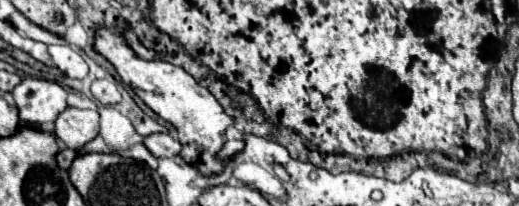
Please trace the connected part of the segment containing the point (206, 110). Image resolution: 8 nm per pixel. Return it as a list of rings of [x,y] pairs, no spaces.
[[[98,27],[94,33],[94,51],[100,53],[112,67],[126,87],[130,87],[156,115],[164,121],[172,123],[178,131],[178,139],[182,143],[180,155],[192,163],[200,173],[214,175],[222,171],[222,161],[218,161],[216,153],[224,145],[226,129],[232,125],[232,119],[224,113],[214,95],[202,87],[192,75],[188,75],[182,67],[176,67],[166,61],[144,61],[134,49],[128,45],[124,31]]]

